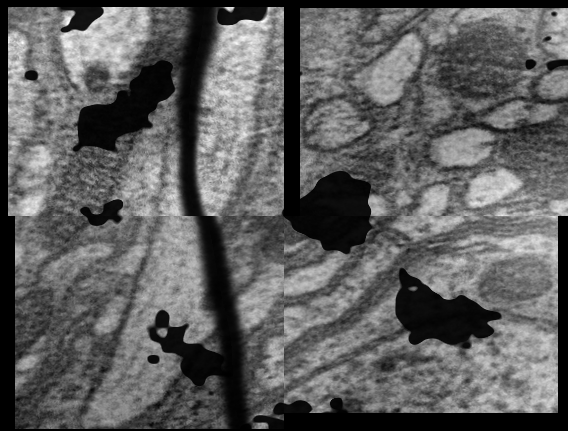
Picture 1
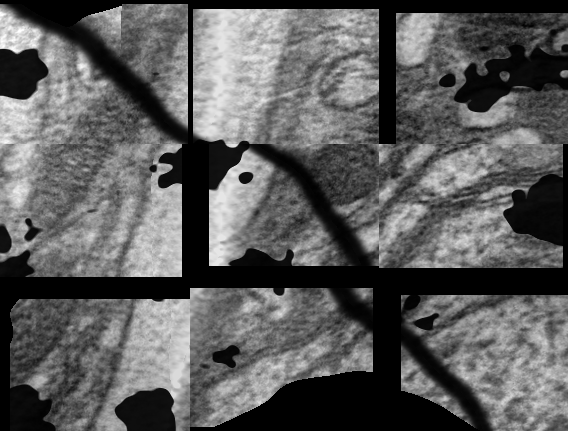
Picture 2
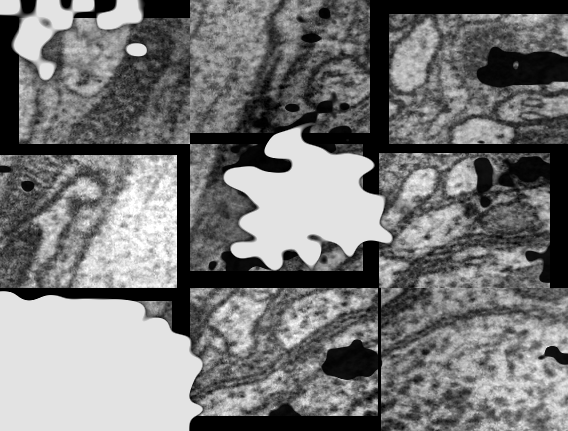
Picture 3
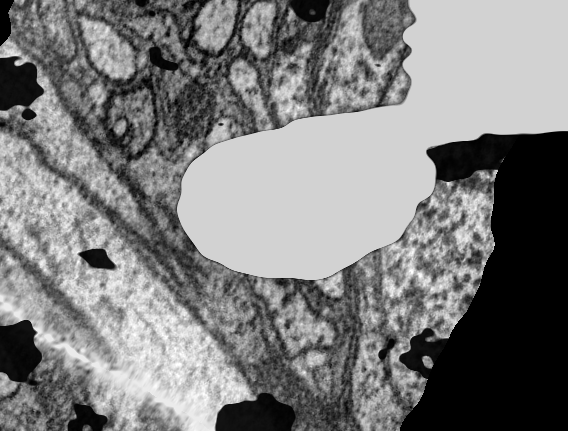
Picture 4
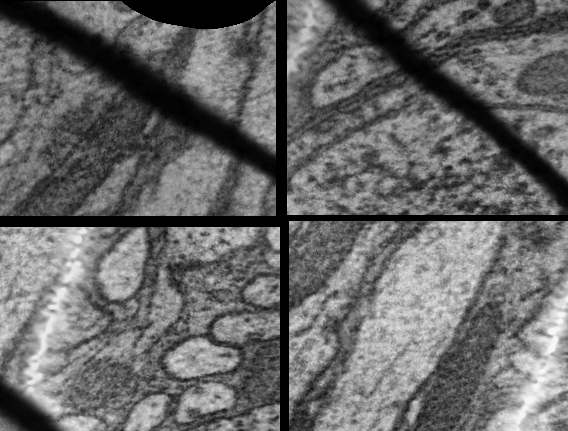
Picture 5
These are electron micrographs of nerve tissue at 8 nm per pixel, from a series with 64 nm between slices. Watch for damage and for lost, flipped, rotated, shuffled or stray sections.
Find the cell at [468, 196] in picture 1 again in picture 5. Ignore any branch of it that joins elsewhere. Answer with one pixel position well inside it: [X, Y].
[204, 399]

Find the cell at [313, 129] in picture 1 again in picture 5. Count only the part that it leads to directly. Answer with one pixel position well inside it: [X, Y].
[75, 320]

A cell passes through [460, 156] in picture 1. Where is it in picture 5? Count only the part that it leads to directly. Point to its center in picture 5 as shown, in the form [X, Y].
[199, 357]

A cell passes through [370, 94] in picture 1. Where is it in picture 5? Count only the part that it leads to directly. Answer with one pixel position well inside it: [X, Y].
[121, 272]

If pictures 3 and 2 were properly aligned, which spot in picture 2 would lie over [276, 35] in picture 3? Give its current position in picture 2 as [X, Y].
[292, 33]

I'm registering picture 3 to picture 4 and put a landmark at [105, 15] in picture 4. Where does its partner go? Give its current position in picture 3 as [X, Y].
[449, 37]

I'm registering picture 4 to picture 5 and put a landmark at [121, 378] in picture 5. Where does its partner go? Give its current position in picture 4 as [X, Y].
[202, 82]

